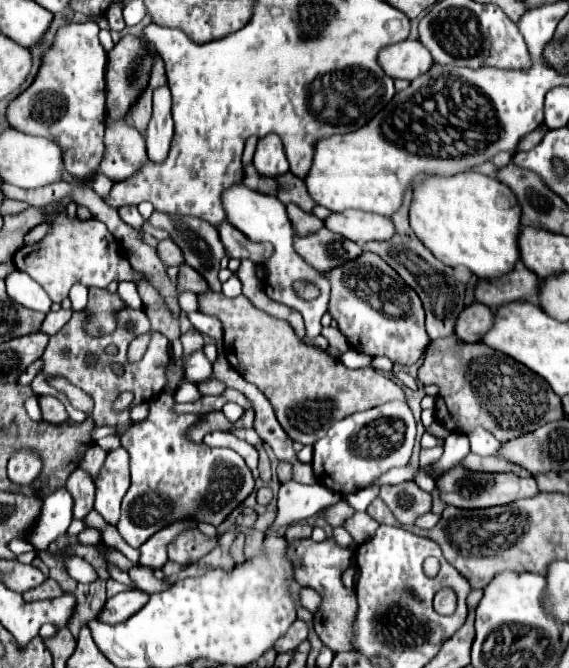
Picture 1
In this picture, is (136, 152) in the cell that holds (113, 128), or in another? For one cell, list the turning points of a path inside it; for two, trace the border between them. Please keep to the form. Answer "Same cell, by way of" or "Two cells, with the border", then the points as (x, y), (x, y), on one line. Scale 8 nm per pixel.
Same cell, by way of (136, 147)

